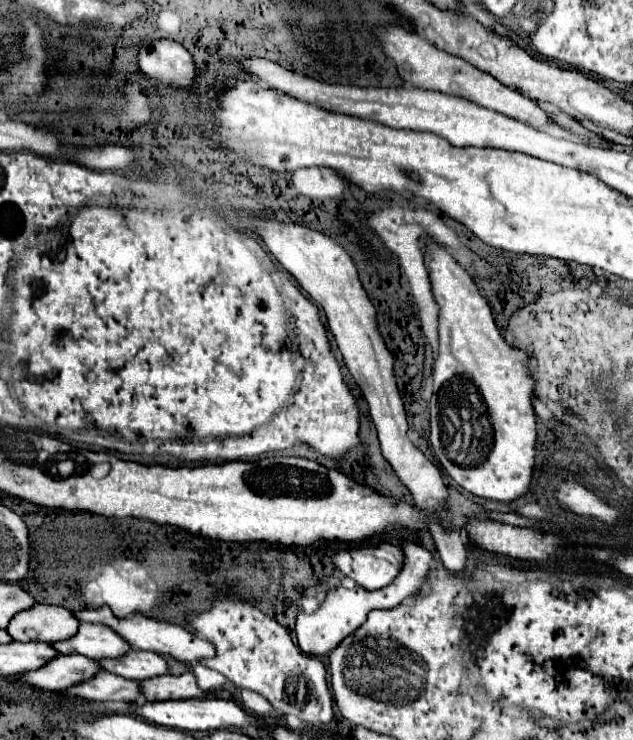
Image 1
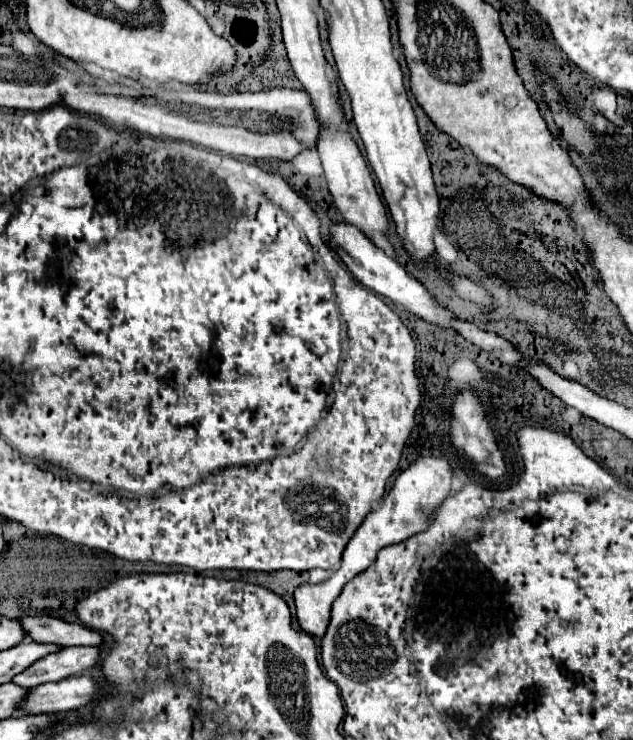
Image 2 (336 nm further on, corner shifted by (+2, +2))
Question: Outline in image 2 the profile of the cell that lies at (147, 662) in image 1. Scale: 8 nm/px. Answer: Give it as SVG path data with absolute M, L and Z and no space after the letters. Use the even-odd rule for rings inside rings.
M65 647L61 653L51 653L17 677L13 683L25 687L37 687L49 681L61 681L79 673L87 673L97 665L99 647Z

